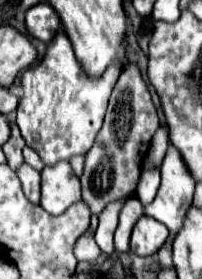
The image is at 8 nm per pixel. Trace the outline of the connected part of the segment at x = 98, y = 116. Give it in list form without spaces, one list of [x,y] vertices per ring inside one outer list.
[[[63,31],[55,35],[43,61],[23,73],[23,95],[17,107],[17,125],[25,143],[39,153],[47,167],[89,151],[97,131],[101,129],[107,101],[117,77],[119,69],[111,67],[101,79],[89,79],[79,67],[73,47]]]

